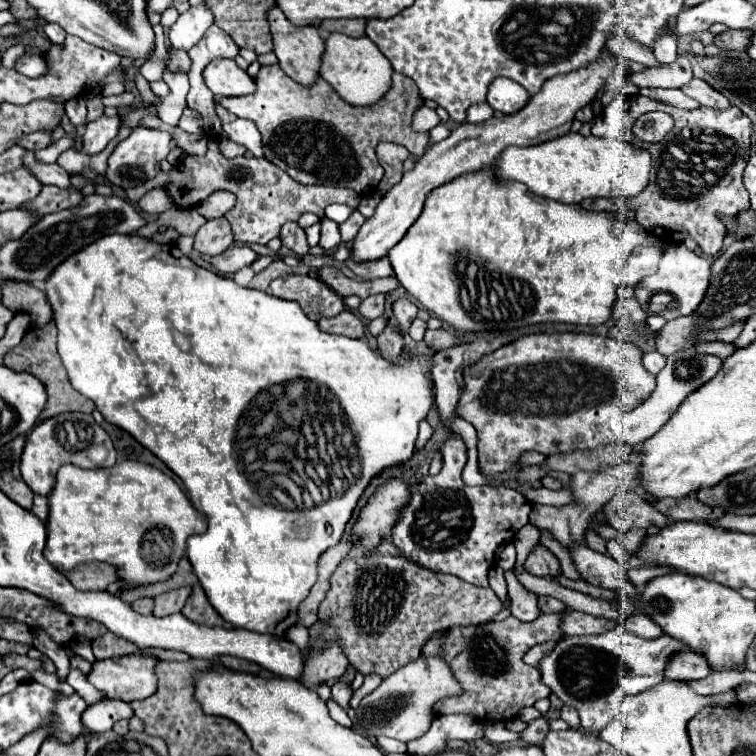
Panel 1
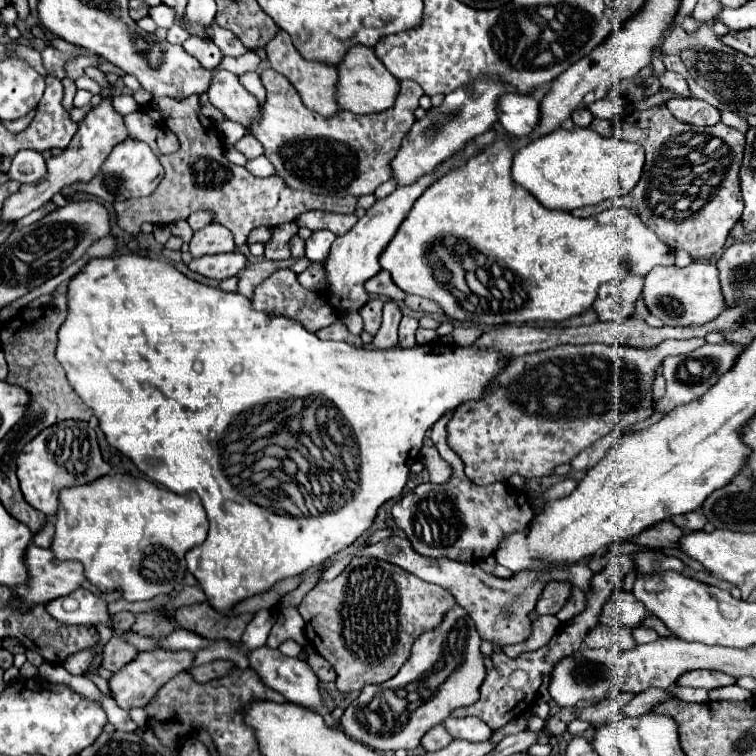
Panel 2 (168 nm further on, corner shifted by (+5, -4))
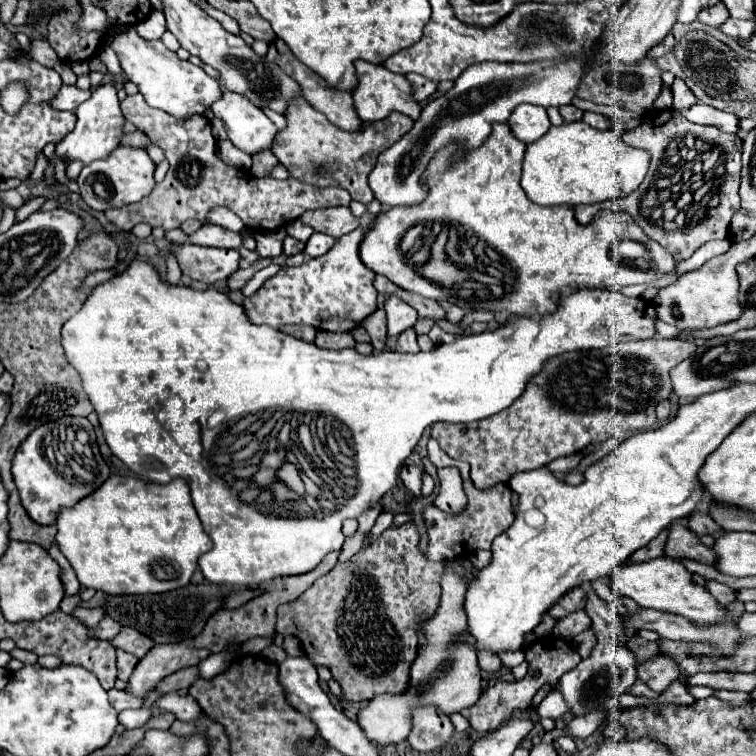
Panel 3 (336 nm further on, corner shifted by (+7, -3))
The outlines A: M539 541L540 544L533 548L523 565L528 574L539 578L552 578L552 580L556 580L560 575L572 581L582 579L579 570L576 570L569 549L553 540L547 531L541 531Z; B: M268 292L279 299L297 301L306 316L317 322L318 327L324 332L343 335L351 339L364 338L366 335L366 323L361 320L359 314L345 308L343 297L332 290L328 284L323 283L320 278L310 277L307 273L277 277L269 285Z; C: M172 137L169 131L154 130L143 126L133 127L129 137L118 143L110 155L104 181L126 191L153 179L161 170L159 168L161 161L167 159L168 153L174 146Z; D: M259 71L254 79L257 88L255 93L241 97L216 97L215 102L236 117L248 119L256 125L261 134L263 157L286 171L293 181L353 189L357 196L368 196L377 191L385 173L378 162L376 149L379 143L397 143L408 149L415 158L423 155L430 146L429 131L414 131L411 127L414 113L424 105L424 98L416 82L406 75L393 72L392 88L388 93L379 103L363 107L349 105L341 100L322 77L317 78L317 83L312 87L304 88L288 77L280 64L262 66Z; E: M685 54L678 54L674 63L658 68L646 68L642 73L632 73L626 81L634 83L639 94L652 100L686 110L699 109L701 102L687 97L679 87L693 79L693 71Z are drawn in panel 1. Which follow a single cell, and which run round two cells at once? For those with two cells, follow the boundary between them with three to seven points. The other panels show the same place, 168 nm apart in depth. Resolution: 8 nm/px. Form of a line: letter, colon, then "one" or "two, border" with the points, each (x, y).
A: two, border (540, 544), (545, 546), (557, 558), (561, 574)
B: two, border (345, 310), (334, 316), (322, 317), (317, 322)
C: one
D: one
E: two, border (678, 88), (642, 87), (639, 89)

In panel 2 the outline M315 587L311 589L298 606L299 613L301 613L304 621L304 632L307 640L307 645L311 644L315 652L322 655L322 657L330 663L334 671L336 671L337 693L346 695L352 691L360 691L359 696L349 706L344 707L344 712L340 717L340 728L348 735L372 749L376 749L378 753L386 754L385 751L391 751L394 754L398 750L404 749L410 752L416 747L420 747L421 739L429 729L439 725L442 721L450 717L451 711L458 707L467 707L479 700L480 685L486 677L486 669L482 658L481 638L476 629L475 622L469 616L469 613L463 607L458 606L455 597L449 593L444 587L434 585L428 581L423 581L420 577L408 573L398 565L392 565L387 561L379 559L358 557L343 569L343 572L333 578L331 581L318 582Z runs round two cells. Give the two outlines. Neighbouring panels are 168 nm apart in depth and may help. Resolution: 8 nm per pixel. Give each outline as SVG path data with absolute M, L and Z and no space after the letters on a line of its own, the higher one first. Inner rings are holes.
M355 557L339 576L316 584L303 597L298 610L305 621L307 645L311 644L315 652L333 666L337 672L334 683L337 693L341 695L361 691L366 685L395 677L410 657L415 640L430 629L435 629L436 625L443 622L447 612L458 606L455 597L444 587L423 581L398 565L368 557Z
M453 607L451 611L447 612L441 624L415 640L410 657L401 666L395 677L378 684L366 685L360 691L357 699L344 707L339 721L341 730L349 738L376 749L378 753L386 754L385 751L391 751L390 754L394 754L401 749L410 752L420 747L425 733L447 720L451 711L458 707L467 707L479 700L480 685L483 684L486 677L482 651L479 648L481 638L469 613L463 607Z

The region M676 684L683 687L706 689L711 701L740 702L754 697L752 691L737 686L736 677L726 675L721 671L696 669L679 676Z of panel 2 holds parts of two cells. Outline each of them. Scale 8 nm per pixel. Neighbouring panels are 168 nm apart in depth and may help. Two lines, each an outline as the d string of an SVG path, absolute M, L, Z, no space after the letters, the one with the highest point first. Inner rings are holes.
M696 669L688 673L683 673L683 676L679 676L676 684L678 686L703 688L711 691L711 689L716 689L717 687L736 684L736 677L726 675L721 671Z
M737 684L717 687L716 689L711 689L708 693L711 701L740 702L754 697L752 691L743 688L741 689L741 687L737 686Z

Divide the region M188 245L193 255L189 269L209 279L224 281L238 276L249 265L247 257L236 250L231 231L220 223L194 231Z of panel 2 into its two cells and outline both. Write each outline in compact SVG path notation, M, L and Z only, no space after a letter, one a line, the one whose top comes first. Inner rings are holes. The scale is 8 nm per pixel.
M215 222L202 227L201 230L194 231L188 245L193 258L236 250L231 231Z
M234 250L229 253L193 258L188 266L191 271L200 273L204 277L224 281L229 277L238 276L249 265L247 260L243 253Z

